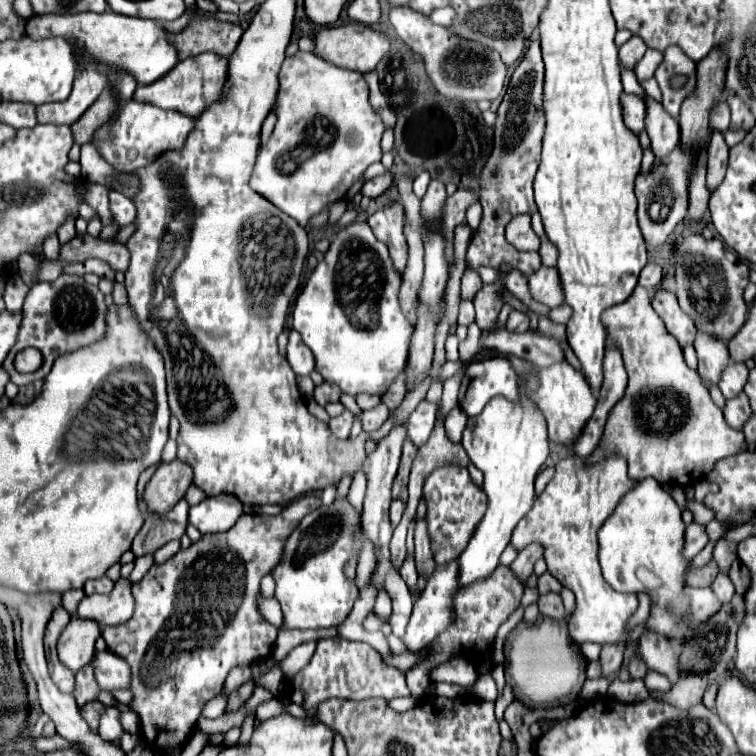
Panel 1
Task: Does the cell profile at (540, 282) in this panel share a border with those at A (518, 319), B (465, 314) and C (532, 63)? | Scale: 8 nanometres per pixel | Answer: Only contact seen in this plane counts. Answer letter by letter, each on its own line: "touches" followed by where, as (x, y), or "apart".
A: apart
B: apart
C: touches (535, 271)

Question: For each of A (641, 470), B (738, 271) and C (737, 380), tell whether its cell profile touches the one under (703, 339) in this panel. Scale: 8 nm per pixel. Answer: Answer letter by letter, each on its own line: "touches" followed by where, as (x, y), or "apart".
A: touches (700, 377)
B: touches (715, 334)
C: touches (721, 372)

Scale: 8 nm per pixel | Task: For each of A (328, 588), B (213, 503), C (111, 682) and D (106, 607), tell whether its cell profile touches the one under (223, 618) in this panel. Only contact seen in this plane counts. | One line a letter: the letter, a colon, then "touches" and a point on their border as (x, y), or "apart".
A: touches (289, 535)
B: touches (226, 530)
C: touches (125, 664)
D: touches (132, 612)

